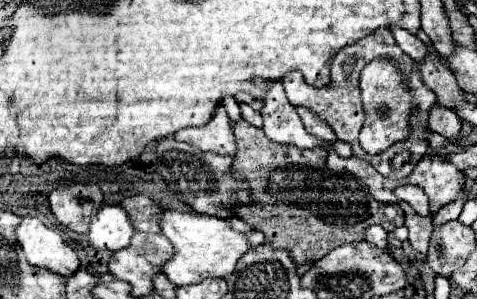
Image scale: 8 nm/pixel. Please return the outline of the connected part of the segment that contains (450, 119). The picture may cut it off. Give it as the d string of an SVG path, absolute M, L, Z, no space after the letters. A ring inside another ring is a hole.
M435 107L429 115L429 127L431 131L439 133L439 135L445 135L449 139L457 139L459 133L461 133L461 117L455 115L451 109L445 109L445 107Z

